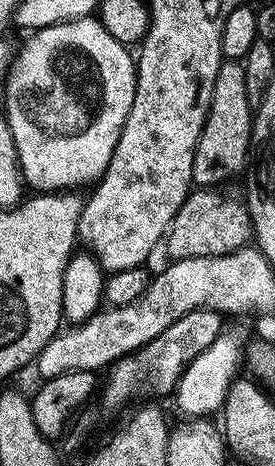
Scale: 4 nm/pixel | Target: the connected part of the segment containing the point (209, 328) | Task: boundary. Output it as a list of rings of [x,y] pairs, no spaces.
[[[214,309],[190,311],[137,352],[127,353],[125,358],[115,360],[105,373],[106,380],[104,376],[104,383],[100,388],[103,404],[101,407],[103,409],[124,407],[141,390],[142,384],[151,384],[158,392],[173,393],[178,387],[179,378],[186,371],[186,365],[194,361],[221,335],[224,328],[222,320],[221,313],[215,312]]]

